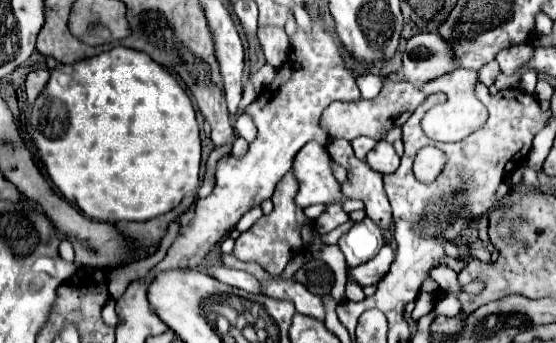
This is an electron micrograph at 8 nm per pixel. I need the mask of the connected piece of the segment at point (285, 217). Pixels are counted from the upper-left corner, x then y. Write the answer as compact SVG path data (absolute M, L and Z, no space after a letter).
M293 170L287 172L281 182L277 184L271 200L275 204L273 212L267 214L267 216L261 216L257 224L253 224L247 232L243 232L237 240L235 240L235 258L239 260L247 260L247 262L257 262L261 264L271 276L279 276L285 266L289 264L289 260L293 260L295 256L303 254L305 252L305 244L301 240L301 232L303 228L313 222L305 216L303 208L295 204L295 196L297 196L297 190L299 190L299 182L295 180L295 174Z

